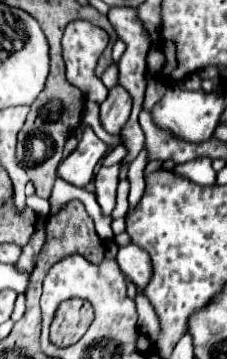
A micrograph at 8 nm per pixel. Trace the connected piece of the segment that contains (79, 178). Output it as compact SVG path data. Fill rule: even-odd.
M87 126L79 146L59 164L57 176L73 186L83 188L93 180L93 170L101 160L101 156L105 156L105 152L107 144L103 144Z

